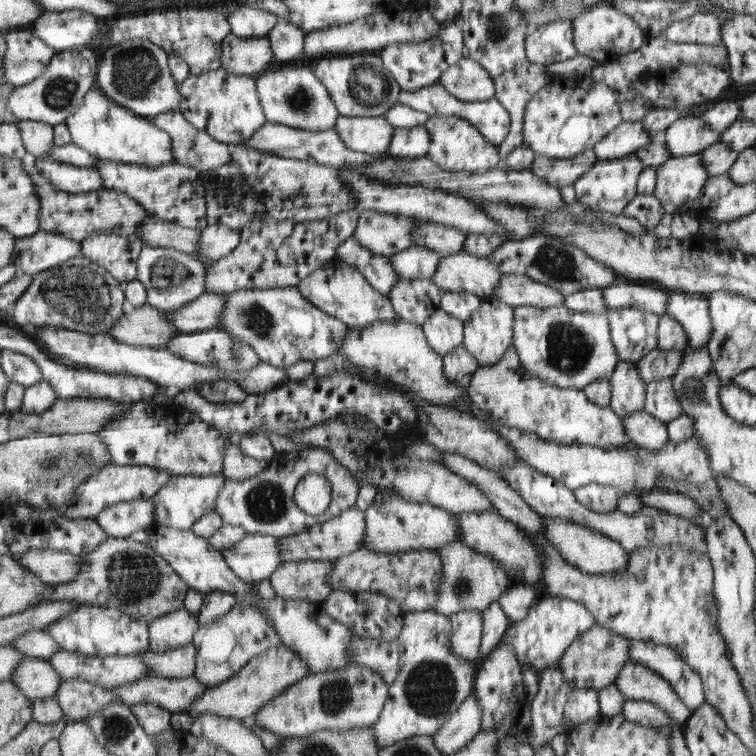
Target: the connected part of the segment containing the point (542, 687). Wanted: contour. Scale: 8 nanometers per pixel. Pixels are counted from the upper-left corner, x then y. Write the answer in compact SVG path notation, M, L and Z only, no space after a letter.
M560 664L548 666L537 675L539 689L528 711L530 723L530 744L540 750L546 742L551 742L556 734L578 730L582 722L600 715L600 695L592 688L574 688L562 676Z

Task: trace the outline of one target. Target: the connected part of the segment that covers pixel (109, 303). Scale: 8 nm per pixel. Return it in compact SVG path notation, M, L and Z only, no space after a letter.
M81 256L33 275L29 288L18 298L14 310L9 312L9 320L18 328L62 326L66 330L91 335L106 333L122 317L124 293L118 278L114 278L109 270Z

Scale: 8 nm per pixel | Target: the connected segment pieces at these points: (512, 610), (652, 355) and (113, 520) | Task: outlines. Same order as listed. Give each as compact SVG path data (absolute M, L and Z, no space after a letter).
M532 585L511 586L497 601L510 622L524 619L530 611L530 607L541 598L539 588Z
M651 350L646 356L635 361L638 366L638 374L646 384L662 378L674 376L676 369L682 363L682 357L686 355L685 350Z
M151 500L118 502L102 510L95 520L108 537L129 539L133 533L153 526L153 503Z

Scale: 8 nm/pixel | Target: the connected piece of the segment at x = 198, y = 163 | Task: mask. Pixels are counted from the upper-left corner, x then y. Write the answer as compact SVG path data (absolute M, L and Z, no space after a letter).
M179 110L160 113L150 121L170 134L173 158L180 165L190 166L199 173L212 172L232 158L229 145L195 127Z

